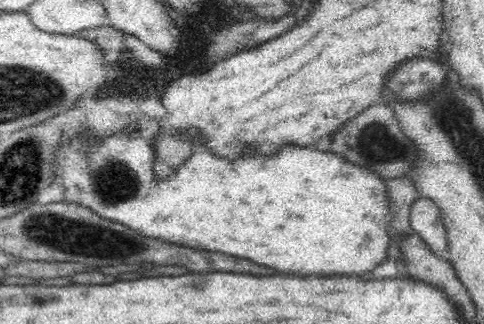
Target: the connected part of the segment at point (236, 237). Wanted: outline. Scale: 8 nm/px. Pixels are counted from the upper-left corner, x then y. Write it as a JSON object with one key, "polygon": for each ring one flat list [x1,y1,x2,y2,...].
{"polygon":[[124,133,123,135,112,135,102,141,100,146,94,148,84,145,84,141,78,137,78,134,70,138,68,146,60,146,60,162,58,166,62,168,62,186,64,186,63,200,68,203,77,203,84,205,90,210,93,210,98,216,112,220,128,226,142,236,166,241,172,244,190,246,194,250,208,250,208,252,222,252,222,254,230,254,230,256,238,256,238,258,248,258,260,266,268,266,268,268,276,268,280,272,286,274,334,274,334,272,342,272,342,274,362,274,362,272,372,272,376,266,386,262,387,252,390,247,390,238,393,234,391,228,391,220,393,214,388,206,387,201,387,186,385,179,379,174,366,170,362,166,358,166,346,160,341,154,334,152,325,153,319,150,310,149,309,147,299,147,298,145,283,146,275,155,270,155,266,158,244,158,244,160,222,160,216,158,214,154,210,154,208,149,200,141,193,144,194,154,192,158,182,163,178,167,178,172,166,180,166,182,156,182,154,174,152,174,152,147,150,142,144,140,140,133]]}

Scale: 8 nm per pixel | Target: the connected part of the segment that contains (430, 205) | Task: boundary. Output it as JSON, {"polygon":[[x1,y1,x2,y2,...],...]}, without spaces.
{"polygon":[[420,197,410,209,411,227,438,259,449,261,447,230,439,206,430,198]]}

